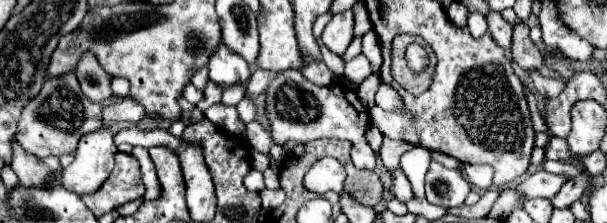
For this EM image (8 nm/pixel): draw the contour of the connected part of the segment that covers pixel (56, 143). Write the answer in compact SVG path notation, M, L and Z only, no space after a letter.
M66 74L44 82L40 94L22 108L16 140L28 154L44 160L48 156L62 156L74 152L76 144L80 142L80 136L96 132L100 128L102 118L98 104L92 104L88 98L82 96L80 84L74 74Z

